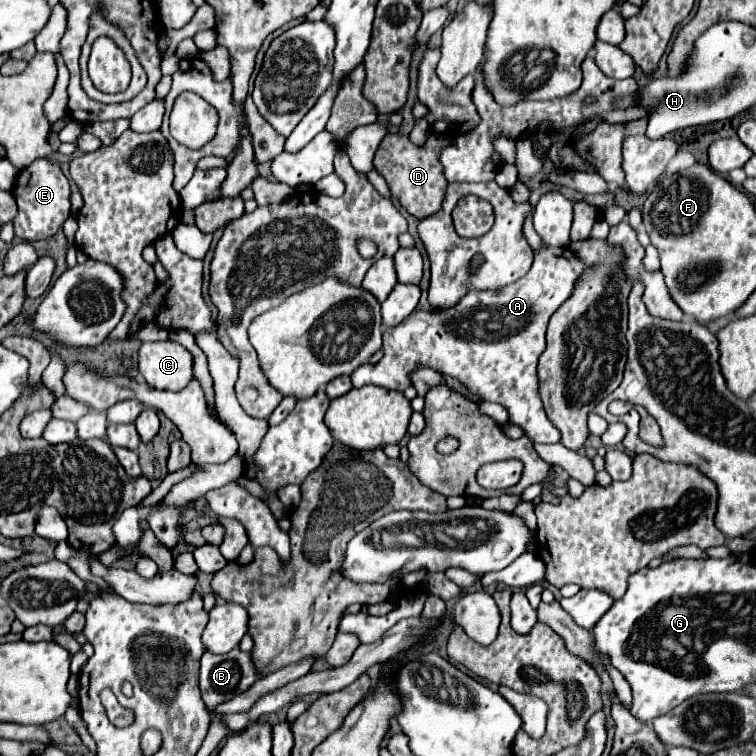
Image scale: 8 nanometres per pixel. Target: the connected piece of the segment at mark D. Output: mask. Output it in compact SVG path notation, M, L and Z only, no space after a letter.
M435 132L429 134L429 138L423 146L411 144L407 136L387 134L375 152L373 166L385 178L391 194L401 202L401 206L411 216L415 216L419 220L435 214L445 200L447 180L445 180L445 174L443 174L443 168L439 162L439 155L440 151L449 144L449 139L446 136Z

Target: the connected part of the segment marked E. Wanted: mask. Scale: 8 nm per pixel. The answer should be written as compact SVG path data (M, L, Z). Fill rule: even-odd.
M45 158L35 160L31 166L23 168L17 176L17 182L13 186L13 196L17 200L19 212L13 220L15 236L25 242L45 240L53 236L63 222L69 218L71 212L71 200L69 200L69 180L61 172L61 168Z

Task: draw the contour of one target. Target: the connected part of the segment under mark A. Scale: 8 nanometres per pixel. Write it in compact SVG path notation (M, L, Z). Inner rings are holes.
M543 244L535 250L533 266L525 278L501 290L469 292L449 310L415 310L399 326L387 328L383 334L383 358L377 364L361 364L361 368L351 374L353 386L361 388L365 384L375 384L403 392L411 386L409 372L415 366L431 366L459 378L471 394L503 404L509 410L511 422L525 428L525 434L533 442L559 442L561 432L547 418L537 392L535 366L545 350L549 316L569 298L583 268L585 266L581 266L569 248Z

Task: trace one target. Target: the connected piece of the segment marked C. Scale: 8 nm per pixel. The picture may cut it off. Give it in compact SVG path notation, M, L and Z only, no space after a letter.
M173 340L145 342L139 348L139 372L151 388L179 392L193 380L193 356Z

